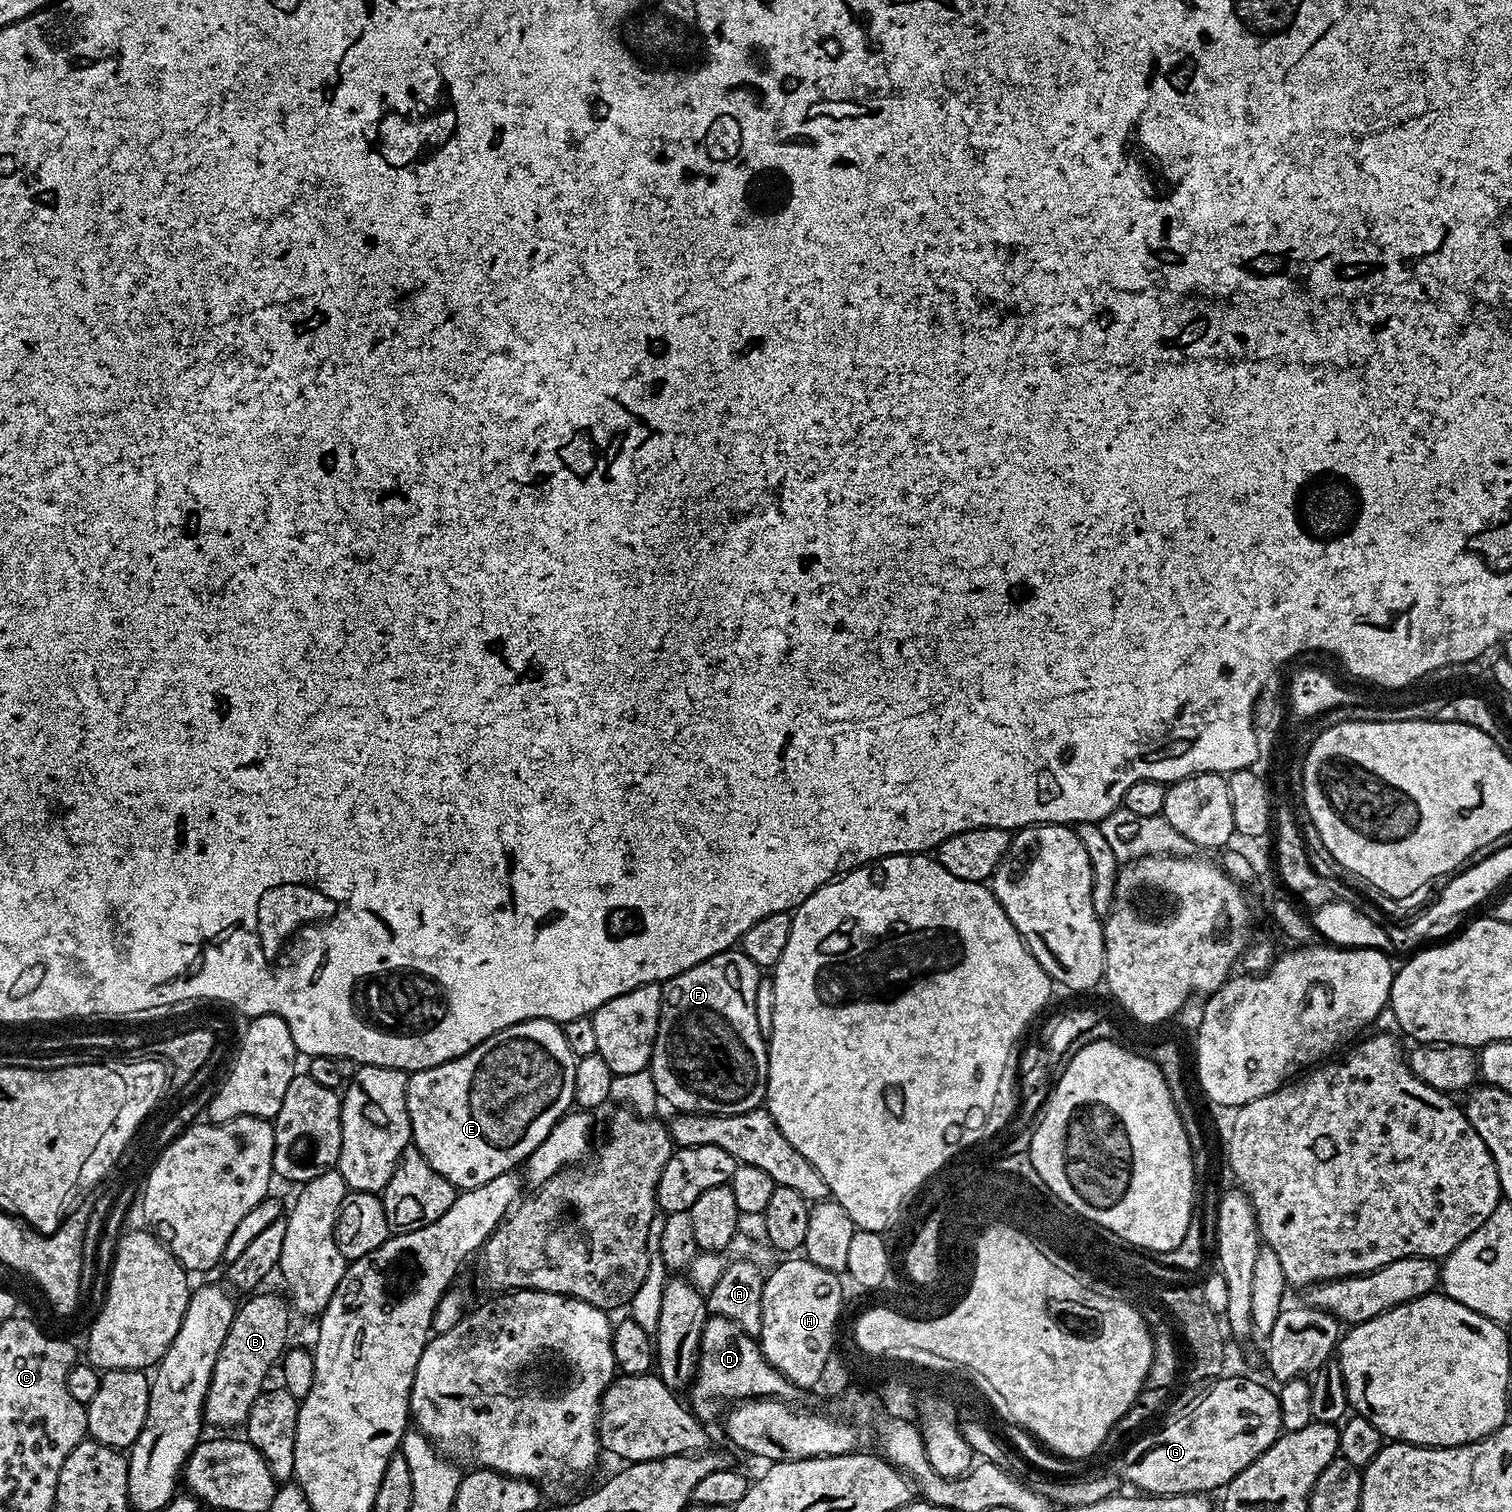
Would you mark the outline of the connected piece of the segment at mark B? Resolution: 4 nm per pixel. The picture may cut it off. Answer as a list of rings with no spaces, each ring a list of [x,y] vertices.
[[[263,1292],[249,1295],[245,1299],[248,1301],[237,1307],[236,1316],[226,1334],[226,1342],[222,1342],[222,1350],[214,1362],[214,1374],[210,1378],[204,1403],[204,1418],[209,1425],[217,1424],[220,1428],[243,1425],[250,1414],[250,1406],[254,1406],[254,1398],[265,1391],[264,1379],[267,1378],[268,1371],[277,1367],[286,1351],[289,1343],[289,1301],[283,1295],[280,1297],[272,1292]]]

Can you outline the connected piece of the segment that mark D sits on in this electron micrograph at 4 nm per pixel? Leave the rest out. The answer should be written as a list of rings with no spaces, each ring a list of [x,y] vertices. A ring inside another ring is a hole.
[[[709,1315],[700,1339],[700,1354],[696,1358],[696,1374],[692,1377],[690,1411],[697,1420],[719,1421],[729,1407],[741,1400],[775,1398],[791,1401],[794,1385],[760,1353],[757,1337],[743,1332],[730,1318]]]

